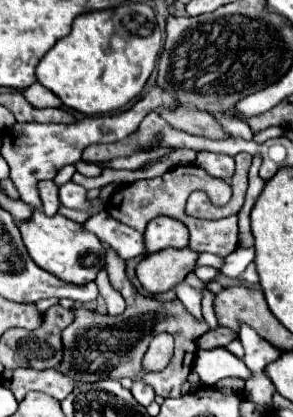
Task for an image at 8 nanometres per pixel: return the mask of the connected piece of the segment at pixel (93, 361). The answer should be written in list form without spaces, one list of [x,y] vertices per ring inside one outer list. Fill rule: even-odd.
[[[112,249],[106,253],[106,269],[110,284],[126,299],[126,311],[122,315],[100,315],[90,309],[74,309],[74,321],[62,331],[62,361],[56,371],[72,377],[78,383],[94,383],[100,379],[122,379],[130,377],[132,381],[144,381],[160,397],[180,397],[182,385],[186,383],[192,361],[196,355],[196,341],[206,333],[206,321],[196,321],[180,301],[160,303],[150,297],[144,297],[134,291],[126,273],[124,259],[120,259]],[[160,331],[172,333],[176,339],[176,351],[172,361],[162,373],[144,373],[142,355],[148,349],[152,337]]]

